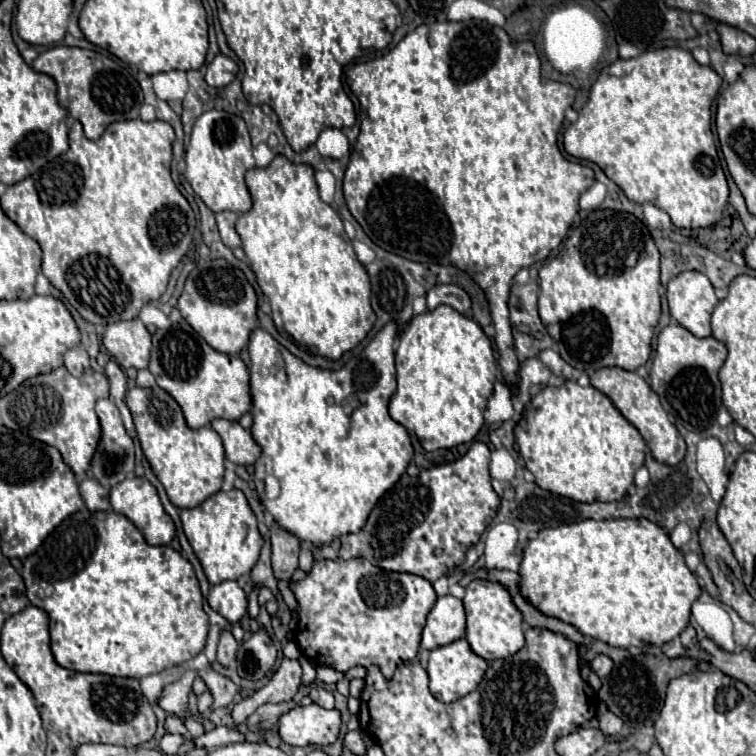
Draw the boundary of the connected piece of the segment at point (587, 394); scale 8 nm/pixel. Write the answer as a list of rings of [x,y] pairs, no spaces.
[[[565,381],[561,387],[543,387],[525,407],[523,419],[515,427],[515,437],[519,455],[523,457],[525,467],[535,475],[535,483],[541,489],[580,503],[619,501],[633,483],[635,465],[639,463],[641,467],[645,461],[645,439],[641,433],[619,413],[605,393],[591,385],[582,387],[575,381]]]

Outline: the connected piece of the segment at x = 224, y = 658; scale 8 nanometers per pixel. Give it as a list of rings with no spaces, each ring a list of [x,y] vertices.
[[[225,627],[221,631],[221,637],[219,637],[219,647],[217,647],[217,661],[221,665],[231,665],[235,661],[235,653],[237,653],[237,641],[231,633],[231,627]]]

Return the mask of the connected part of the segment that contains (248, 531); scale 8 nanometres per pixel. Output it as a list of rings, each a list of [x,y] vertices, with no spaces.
[[[239,489],[219,491],[199,507],[183,509],[181,523],[211,585],[247,575],[259,559],[263,537],[257,529],[255,513],[251,511],[243,491]]]

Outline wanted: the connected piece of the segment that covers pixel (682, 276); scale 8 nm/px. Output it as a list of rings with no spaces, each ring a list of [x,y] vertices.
[[[683,271],[667,285],[671,317],[697,337],[711,335],[711,313],[719,303],[711,281],[699,271]]]

